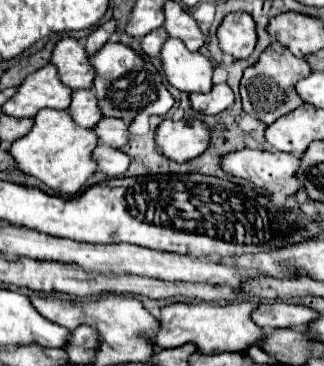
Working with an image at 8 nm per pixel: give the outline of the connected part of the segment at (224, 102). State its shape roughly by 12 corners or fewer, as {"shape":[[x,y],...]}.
{"shape":[[227,84],[207,94],[191,94],[191,108],[201,114],[219,114],[233,104]]}

